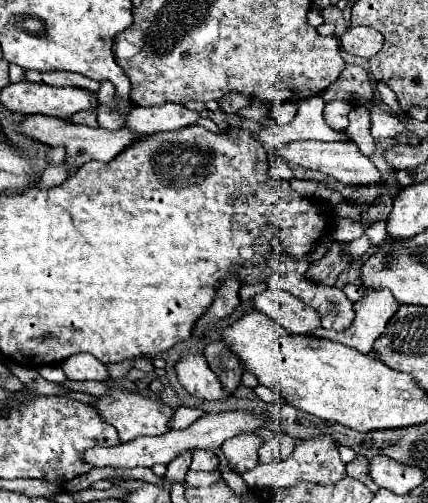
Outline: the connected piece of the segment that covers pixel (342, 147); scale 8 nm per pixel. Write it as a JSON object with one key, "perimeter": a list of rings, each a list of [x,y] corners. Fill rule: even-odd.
{"perimeter":[[[291,141],[285,143],[283,147],[277,149],[279,155],[283,157],[283,161],[287,161],[293,167],[303,167],[303,169],[313,169],[313,171],[321,171],[323,175],[329,175],[341,183],[347,185],[363,185],[363,183],[379,183],[379,171],[377,167],[369,161],[369,157],[365,157],[359,147],[353,141]]]}

